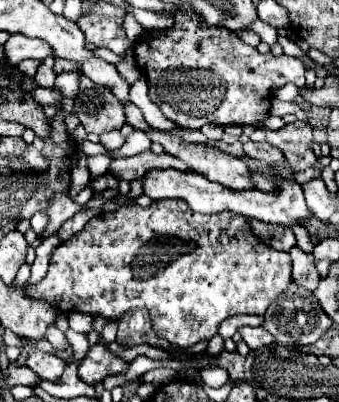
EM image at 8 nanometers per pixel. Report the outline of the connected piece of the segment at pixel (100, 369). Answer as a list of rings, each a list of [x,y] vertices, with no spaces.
[[[96,343],[90,347],[86,357],[80,361],[78,377],[88,385],[96,385],[96,383],[104,381],[104,377],[108,377],[108,375],[122,373],[126,369],[126,365],[128,363],[122,361],[120,357],[116,357],[106,345]]]

